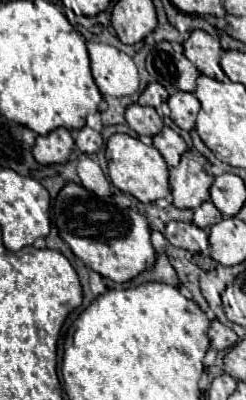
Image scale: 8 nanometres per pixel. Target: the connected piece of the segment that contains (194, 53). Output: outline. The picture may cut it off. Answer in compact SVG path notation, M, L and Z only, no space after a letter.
M194 30L188 40L182 42L184 56L198 68L200 74L210 76L220 82L228 82L228 76L220 68L220 56L224 50L220 48L218 38L210 36L204 30Z

